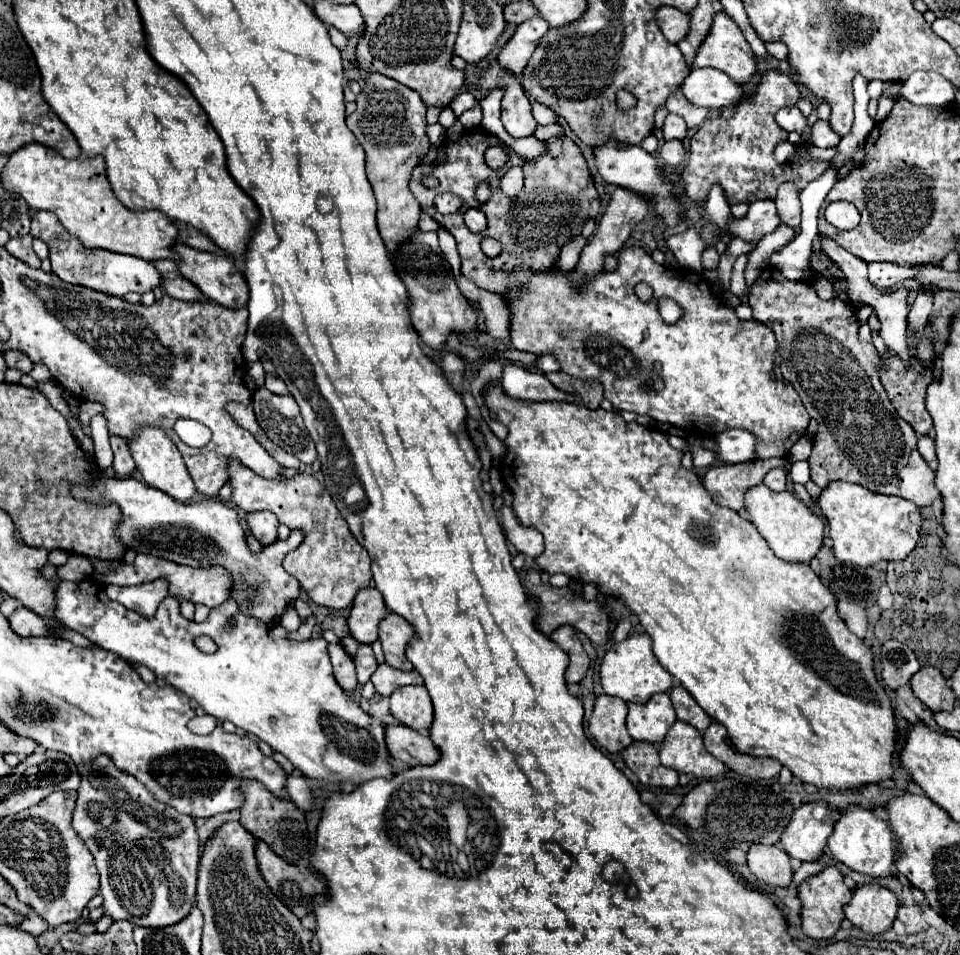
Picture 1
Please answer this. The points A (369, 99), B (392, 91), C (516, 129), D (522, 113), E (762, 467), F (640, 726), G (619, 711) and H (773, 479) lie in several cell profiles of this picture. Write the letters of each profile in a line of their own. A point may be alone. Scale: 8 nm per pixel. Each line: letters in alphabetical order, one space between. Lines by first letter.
A B
C D
E
F
G
H

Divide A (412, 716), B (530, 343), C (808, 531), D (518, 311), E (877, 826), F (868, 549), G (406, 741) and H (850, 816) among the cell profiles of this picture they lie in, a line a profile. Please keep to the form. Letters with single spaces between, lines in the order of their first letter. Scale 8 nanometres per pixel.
A
B D
C
E H
F
G

